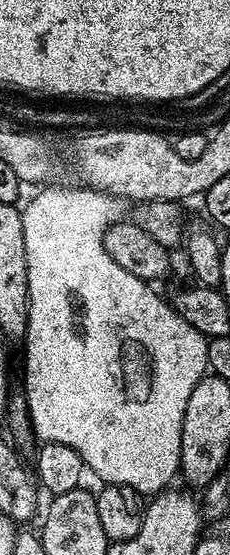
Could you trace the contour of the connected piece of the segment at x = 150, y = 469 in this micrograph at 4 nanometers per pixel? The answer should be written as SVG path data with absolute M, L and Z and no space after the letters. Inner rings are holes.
M80 187L81 189L45 189L37 193L29 201L29 206L21 213L23 223L23 243L25 244L25 266L29 280L29 325L25 329L23 344L25 344L25 393L23 400L29 405L29 418L33 424L36 440L41 443L54 441L71 447L85 460L88 472L102 477L102 482L110 485L126 485L142 495L156 495L166 487L174 484L173 476L178 476L181 468L181 427L183 415L186 411L187 399L191 391L206 376L209 364L207 363L207 347L209 342L201 333L194 333L189 325L175 328L161 325L143 325L153 321L137 321L137 313L141 309L149 309L153 317L157 317L157 301L153 297L145 297L146 282L139 280L135 275L123 271L111 255L105 250L106 226L101 225L101 212L105 209L106 198L96 189ZM111 301L119 307L121 317L115 319L117 325L111 325Z

